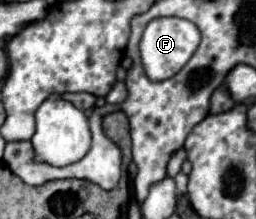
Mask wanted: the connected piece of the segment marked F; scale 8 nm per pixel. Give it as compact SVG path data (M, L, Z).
M161 17L161 19L153 19L141 37L139 43L139 51L141 51L141 61L143 61L143 69L147 73L147 77L151 81L163 81L173 77L195 53L195 49L199 47L199 39L201 33L199 29L185 19L177 19L177 17Z

